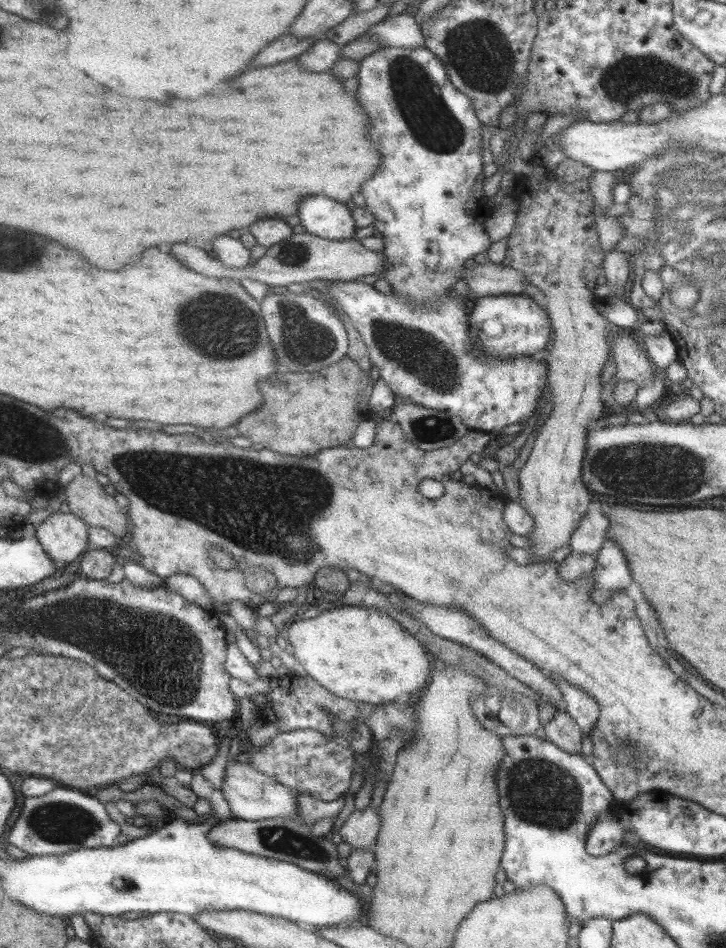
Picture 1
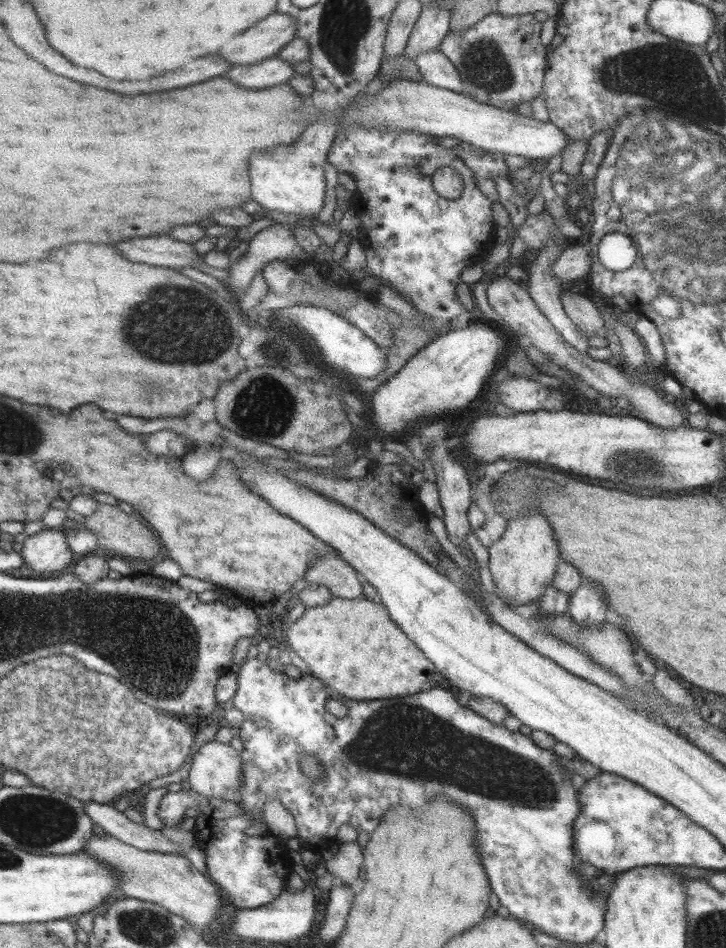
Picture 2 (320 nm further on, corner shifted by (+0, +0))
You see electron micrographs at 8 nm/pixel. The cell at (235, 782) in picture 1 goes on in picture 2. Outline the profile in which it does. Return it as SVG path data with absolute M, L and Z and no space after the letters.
M205 742L193 754L184 785L203 796L238 802L241 761L229 743Z

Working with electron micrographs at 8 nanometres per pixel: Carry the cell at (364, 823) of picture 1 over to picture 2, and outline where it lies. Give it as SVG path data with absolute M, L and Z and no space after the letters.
M357 842L341 843L338 852L325 863L327 873L333 876L335 883L351 885L358 879L359 868L363 865L363 851Z

